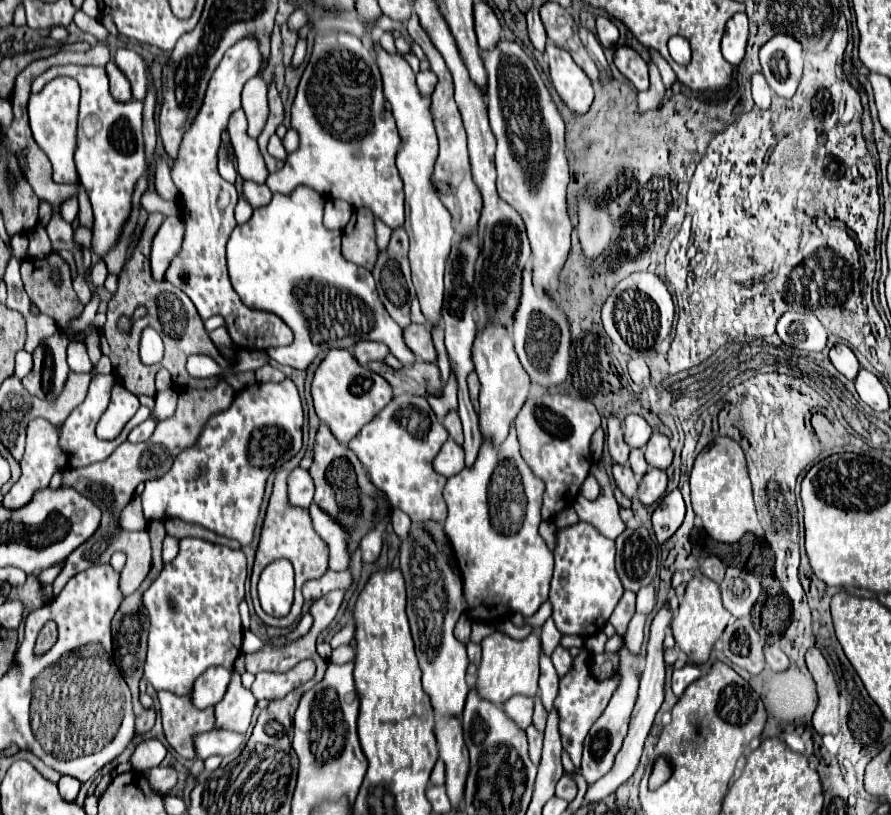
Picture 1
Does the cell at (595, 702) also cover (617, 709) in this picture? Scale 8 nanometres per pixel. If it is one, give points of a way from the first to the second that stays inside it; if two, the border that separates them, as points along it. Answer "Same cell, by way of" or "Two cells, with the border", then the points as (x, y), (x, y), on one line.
Two cells, with the border (577, 769), (581, 767), (583, 743), (590, 728), (604, 713), (620, 685), (621, 676), (617, 673)

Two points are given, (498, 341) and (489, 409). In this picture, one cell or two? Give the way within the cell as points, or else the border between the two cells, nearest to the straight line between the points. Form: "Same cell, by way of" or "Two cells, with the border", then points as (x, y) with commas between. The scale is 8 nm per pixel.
Same cell, by way of (496, 377)

